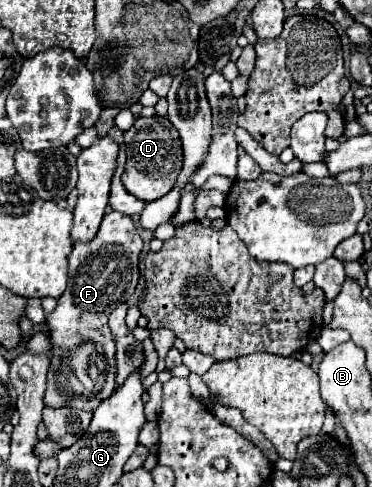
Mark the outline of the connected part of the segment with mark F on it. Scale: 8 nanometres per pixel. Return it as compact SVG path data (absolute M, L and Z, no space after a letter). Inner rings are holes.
M119 211L107 213L101 227L91 241L79 241L69 255L69 281L65 293L59 297L53 313L47 315L47 327L51 335L51 365L47 371L45 405L75 407L93 411L103 399L115 391L115 341L111 337L107 319L115 305L127 303L139 281L139 253L143 239L129 215ZM69 377L75 377L87 393L63 393L69 387Z

